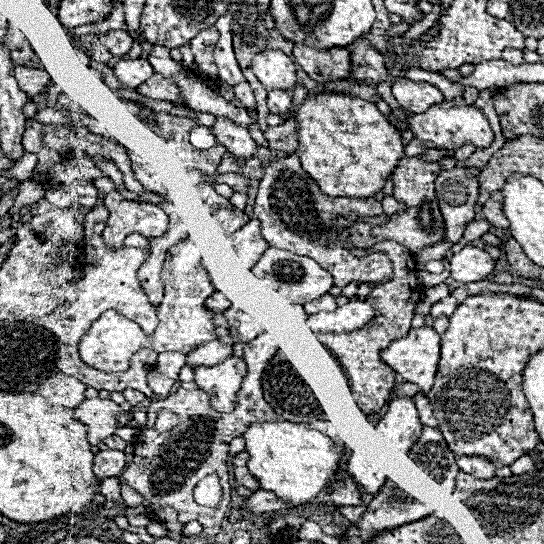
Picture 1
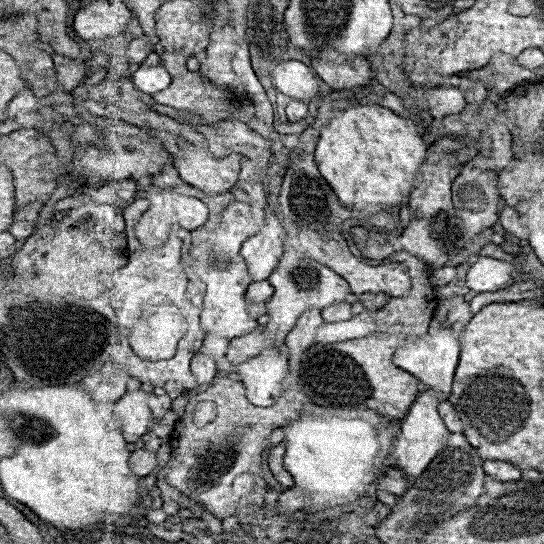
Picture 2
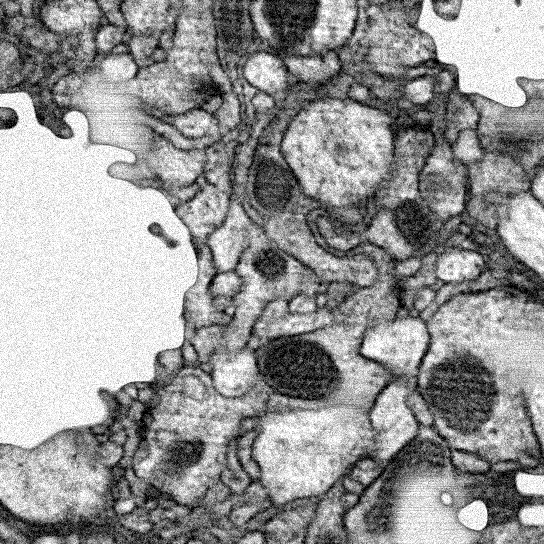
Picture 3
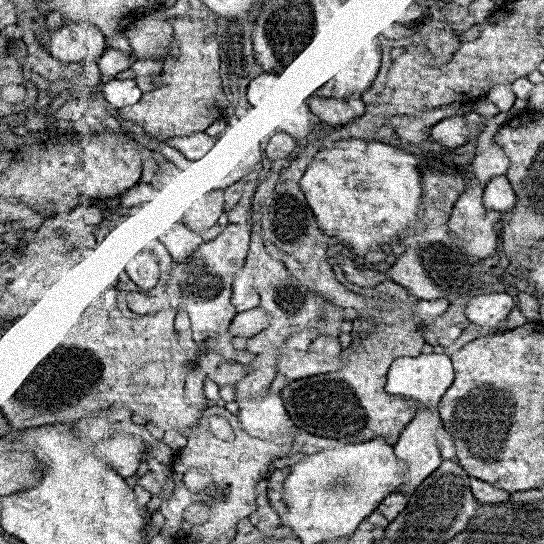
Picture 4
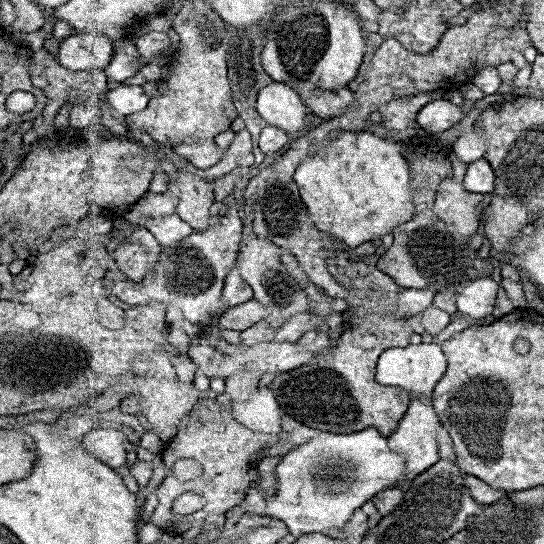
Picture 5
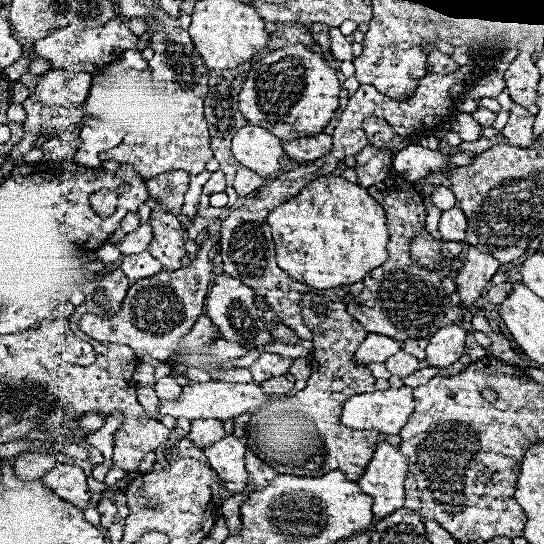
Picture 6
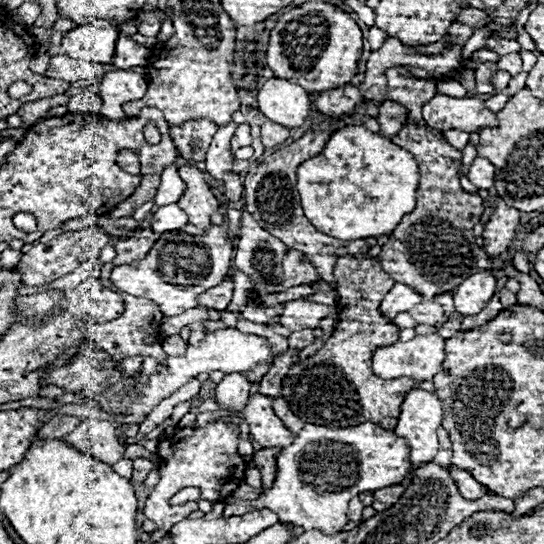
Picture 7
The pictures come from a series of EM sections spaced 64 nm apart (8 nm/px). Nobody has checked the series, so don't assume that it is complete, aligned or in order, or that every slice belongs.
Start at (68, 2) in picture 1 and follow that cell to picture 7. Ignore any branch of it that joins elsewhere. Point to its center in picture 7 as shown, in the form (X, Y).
(95, 42)

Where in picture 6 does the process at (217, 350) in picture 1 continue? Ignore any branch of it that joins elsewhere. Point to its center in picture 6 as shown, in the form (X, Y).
(167, 388)

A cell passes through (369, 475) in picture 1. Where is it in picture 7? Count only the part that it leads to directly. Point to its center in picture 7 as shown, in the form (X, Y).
(422, 413)

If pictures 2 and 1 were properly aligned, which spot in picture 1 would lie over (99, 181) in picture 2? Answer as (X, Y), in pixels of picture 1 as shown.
(63, 187)

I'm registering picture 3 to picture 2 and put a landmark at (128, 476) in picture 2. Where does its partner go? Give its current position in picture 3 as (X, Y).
(95, 467)

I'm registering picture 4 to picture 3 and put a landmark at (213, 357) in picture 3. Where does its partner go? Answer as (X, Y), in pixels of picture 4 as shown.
(238, 396)

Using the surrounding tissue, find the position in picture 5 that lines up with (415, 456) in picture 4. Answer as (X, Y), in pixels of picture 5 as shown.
(409, 450)

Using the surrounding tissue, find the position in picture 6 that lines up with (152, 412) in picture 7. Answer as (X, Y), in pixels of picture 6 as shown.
(121, 458)

